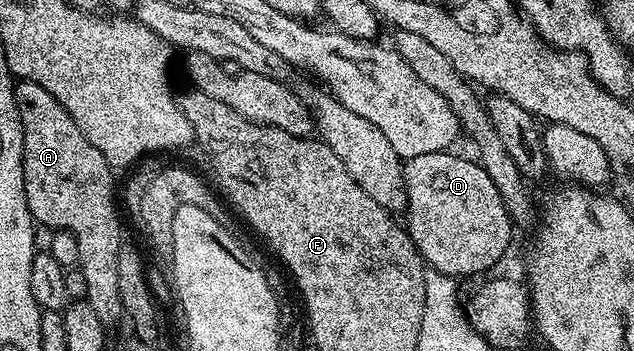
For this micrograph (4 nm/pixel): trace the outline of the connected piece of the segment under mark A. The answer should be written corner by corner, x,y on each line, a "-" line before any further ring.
17,80
16,106
22,123
22,139
24,140
24,186
26,187
26,203
32,212
36,225
49,225
54,230
69,229
78,239
78,268
86,275
87,301
98,311
105,323
120,321
122,303
118,293
118,255
122,244
120,237
120,217
116,214
116,185
112,182
114,170
106,163
102,151
78,131
78,123
70,119
66,107
46,91
46,87
38,87
33,81

